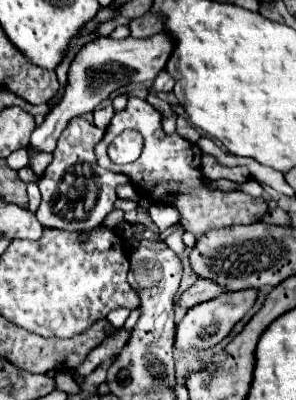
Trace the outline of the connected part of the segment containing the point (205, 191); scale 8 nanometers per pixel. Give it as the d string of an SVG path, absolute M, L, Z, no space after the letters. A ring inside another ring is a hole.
M132 97L126 105L126 109L118 111L106 129L108 133L104 139L96 145L96 157L98 163L106 169L120 171L130 177L132 185L140 195L146 195L152 199L152 203L164 203L170 207L176 207L180 213L180 223L184 225L186 231L194 233L204 233L208 229L216 227L228 227L228 225L240 225L240 223L254 223L264 217L268 211L268 203L262 197L252 197L242 191L232 191L232 193L222 193L218 189L210 189L206 185L206 179L202 175L202 151L196 143L190 143L188 139L180 137L178 133L166 135L160 123L162 115L148 103L142 101L140 97ZM122 129L136 129L144 137L144 151L138 161L130 165L116 165L108 159L108 145L116 135L122 133ZM172 195L172 197L170 197Z

